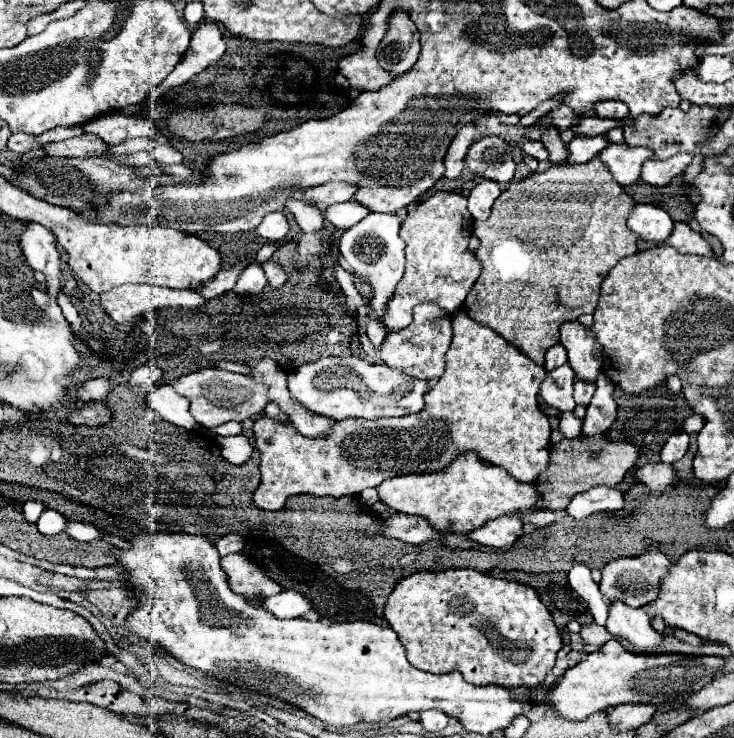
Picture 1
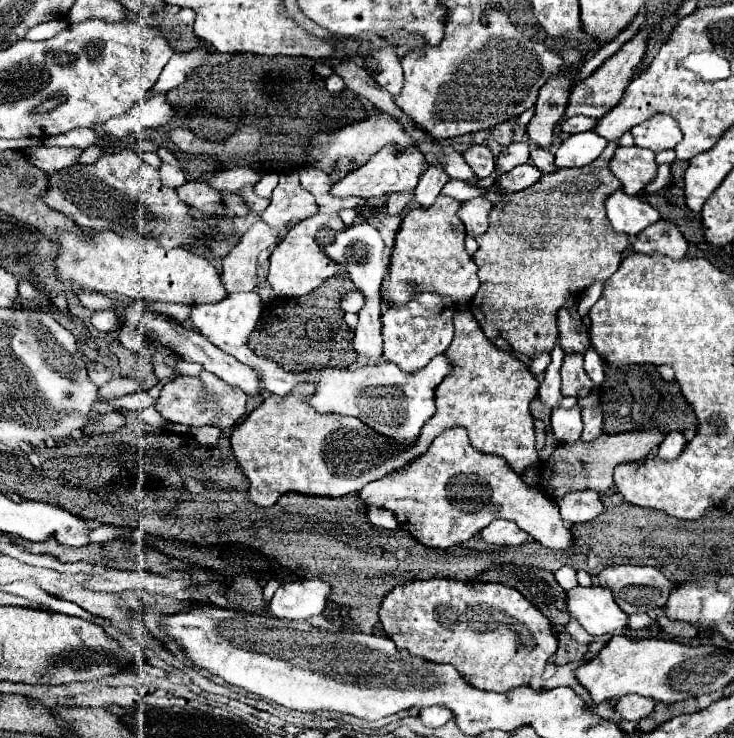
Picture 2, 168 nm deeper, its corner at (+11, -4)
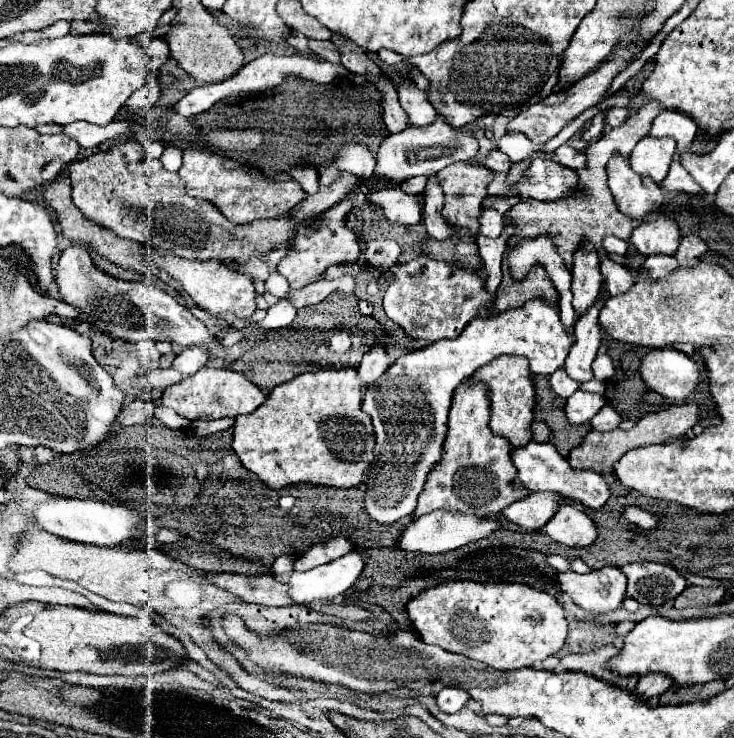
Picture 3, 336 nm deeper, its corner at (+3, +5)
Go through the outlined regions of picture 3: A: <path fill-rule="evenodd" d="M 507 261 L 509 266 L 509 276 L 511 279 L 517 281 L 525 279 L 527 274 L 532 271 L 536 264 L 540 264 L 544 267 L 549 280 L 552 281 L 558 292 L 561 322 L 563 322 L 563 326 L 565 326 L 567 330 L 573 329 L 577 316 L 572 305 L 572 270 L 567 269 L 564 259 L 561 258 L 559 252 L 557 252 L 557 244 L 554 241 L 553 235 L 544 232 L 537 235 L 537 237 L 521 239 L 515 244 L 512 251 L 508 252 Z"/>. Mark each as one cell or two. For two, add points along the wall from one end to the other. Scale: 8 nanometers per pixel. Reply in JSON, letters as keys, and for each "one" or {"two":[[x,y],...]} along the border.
{"A":"one"}

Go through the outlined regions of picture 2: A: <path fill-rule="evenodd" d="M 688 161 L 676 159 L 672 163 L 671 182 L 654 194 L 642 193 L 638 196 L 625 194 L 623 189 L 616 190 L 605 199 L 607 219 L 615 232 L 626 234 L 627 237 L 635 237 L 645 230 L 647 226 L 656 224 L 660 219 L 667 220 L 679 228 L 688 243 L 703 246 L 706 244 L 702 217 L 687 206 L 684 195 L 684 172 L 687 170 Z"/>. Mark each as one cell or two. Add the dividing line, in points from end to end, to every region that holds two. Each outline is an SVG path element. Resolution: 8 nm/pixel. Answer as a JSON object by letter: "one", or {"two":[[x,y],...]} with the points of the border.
{"A":{"two":[[638,196],[645,200],[658,213],[660,218]]}}

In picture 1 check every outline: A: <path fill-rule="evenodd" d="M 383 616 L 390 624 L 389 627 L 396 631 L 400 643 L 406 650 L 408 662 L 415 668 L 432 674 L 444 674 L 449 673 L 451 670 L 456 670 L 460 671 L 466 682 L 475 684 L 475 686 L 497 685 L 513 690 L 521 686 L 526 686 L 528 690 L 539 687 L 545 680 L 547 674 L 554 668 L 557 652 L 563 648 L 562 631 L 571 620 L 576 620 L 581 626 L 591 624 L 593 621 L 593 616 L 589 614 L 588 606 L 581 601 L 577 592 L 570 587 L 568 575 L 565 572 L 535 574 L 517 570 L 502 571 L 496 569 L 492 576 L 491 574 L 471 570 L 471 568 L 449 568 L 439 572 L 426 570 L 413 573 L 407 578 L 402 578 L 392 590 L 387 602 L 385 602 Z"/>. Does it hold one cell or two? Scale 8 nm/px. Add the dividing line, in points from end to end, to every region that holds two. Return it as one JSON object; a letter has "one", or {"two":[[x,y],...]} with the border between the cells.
{"A":{"two":[[493,576],[529,585],[535,591],[541,603],[551,615],[555,626],[561,632]]}}

